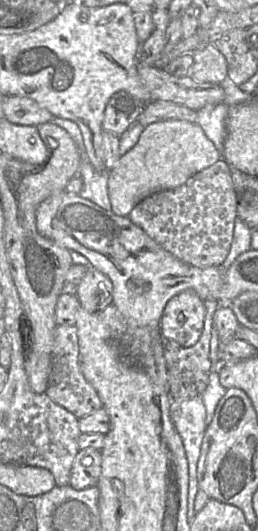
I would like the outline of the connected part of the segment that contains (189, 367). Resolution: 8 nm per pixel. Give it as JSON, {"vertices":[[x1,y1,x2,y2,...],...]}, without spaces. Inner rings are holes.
{"vertices":[[205,300,205,318,203,331,198,341,190,347,182,347,173,341,164,341,164,358,168,375,168,395,171,400,184,401,201,396,209,383,209,375,212,371,210,360,210,341,214,324,214,314,221,306,218,301]]}

